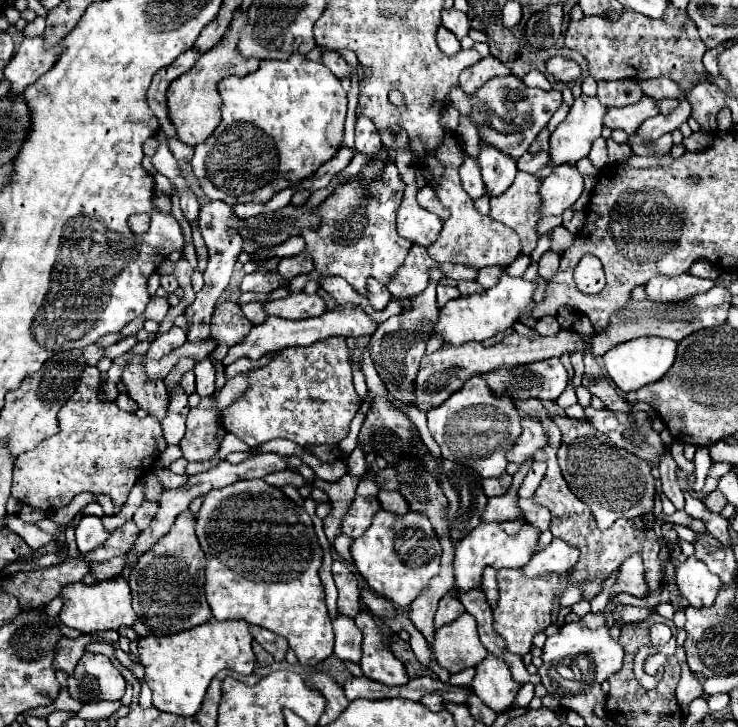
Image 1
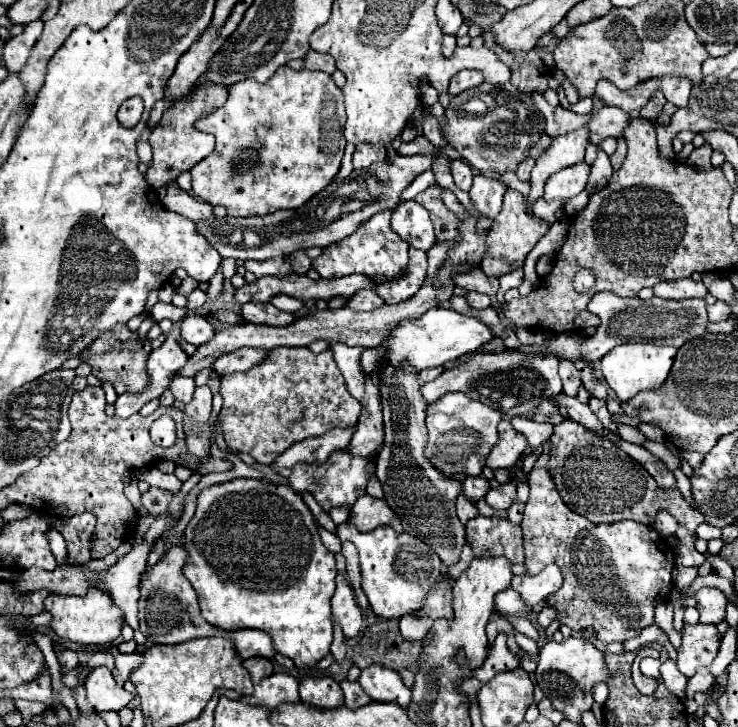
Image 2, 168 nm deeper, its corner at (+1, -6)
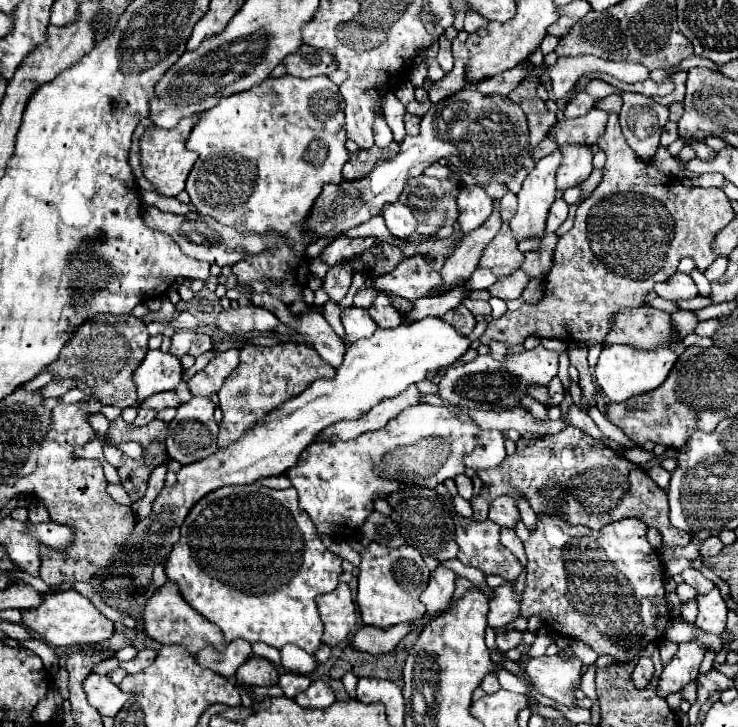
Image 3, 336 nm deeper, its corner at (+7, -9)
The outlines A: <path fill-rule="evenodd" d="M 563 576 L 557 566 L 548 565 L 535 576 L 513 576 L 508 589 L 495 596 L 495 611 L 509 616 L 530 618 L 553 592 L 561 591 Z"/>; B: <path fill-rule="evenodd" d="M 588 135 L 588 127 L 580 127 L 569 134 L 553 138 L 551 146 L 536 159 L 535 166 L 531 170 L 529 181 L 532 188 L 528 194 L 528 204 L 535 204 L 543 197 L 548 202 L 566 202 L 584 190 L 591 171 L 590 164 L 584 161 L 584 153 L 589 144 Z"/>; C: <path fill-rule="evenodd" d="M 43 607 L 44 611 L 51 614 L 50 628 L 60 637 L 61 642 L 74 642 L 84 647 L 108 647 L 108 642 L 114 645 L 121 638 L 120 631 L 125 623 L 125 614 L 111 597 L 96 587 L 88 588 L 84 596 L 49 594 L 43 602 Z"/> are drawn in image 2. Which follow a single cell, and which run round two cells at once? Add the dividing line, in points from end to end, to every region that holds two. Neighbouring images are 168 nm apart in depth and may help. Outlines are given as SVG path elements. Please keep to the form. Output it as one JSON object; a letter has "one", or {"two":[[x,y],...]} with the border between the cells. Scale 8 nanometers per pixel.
{"A":{"two":[[509,587],[519,596],[524,605],[533,611]]},"B":{"two":[[583,161],[581,160],[563,167],[554,173],[544,184],[544,196]]},"C":"one"}

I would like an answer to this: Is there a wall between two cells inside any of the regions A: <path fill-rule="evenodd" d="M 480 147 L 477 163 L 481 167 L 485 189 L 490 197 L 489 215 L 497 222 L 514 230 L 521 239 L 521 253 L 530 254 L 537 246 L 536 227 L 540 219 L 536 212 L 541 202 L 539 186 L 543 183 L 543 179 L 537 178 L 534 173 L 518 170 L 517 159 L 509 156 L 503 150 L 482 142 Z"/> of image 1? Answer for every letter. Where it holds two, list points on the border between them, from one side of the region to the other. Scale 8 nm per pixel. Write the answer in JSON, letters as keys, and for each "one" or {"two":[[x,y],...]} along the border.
{"A":{"two":[[518,170],[511,183],[501,193],[489,196]]}}

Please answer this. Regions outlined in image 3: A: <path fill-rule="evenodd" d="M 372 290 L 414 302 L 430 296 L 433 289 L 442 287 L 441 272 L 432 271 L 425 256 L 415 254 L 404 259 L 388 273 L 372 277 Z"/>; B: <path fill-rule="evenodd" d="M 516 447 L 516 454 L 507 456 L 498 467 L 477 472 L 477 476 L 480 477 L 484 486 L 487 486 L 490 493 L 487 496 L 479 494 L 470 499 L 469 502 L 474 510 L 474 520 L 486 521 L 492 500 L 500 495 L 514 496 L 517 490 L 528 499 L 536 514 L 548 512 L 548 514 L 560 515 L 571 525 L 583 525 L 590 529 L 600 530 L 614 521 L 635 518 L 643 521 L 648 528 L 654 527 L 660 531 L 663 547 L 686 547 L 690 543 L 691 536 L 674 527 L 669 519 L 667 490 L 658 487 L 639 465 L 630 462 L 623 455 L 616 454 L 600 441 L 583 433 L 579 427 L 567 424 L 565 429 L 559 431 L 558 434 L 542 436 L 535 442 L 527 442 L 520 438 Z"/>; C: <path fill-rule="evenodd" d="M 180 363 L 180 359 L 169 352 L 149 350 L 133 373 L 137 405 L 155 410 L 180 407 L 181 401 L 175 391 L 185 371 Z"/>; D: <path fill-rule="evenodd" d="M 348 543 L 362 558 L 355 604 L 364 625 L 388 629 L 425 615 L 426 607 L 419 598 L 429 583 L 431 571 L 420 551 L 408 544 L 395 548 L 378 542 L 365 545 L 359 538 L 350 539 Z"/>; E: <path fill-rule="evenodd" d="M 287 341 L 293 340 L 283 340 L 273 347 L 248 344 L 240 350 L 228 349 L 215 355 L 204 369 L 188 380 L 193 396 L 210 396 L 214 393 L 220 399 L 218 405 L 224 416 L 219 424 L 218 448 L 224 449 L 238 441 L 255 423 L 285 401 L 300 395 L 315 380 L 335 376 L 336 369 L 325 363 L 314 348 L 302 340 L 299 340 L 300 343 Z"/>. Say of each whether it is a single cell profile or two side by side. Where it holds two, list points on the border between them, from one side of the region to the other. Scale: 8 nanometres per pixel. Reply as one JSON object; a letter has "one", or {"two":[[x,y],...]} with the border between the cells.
{"A":"one","B":"one","C":{"two":[[174,390],[154,393],[139,404]]},"D":"one","E":{"two":[[239,350],[236,366],[222,382],[216,391],[217,393]]}}

